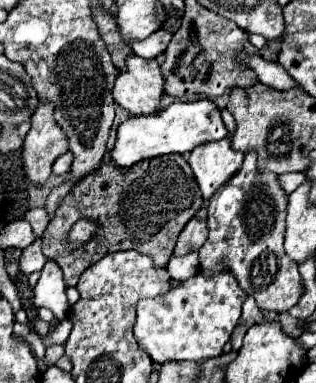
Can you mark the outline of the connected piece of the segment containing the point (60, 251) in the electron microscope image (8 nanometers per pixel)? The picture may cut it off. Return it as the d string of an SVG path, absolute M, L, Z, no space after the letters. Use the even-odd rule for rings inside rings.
M180 154L142 160L126 168L124 174L108 174L108 164L102 164L96 172L82 178L80 184L76 184L62 200L56 216L44 232L42 252L46 258L60 264L66 286L76 286L78 278L88 266L92 266L92 262L98 262L104 254L118 250L138 250L150 256L156 268L164 268L172 258L180 230L196 214L196 210L202 208L202 204L202 194L196 186L192 168ZM80 218L94 220L98 230L86 244L70 248L68 232Z

